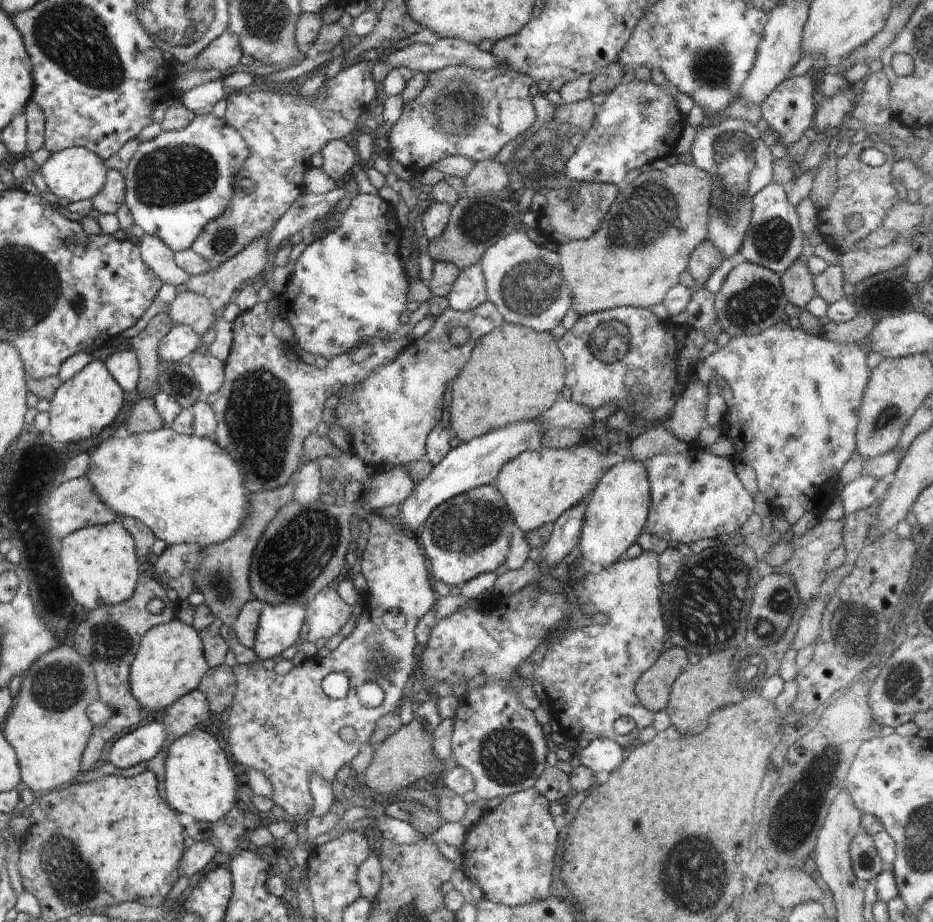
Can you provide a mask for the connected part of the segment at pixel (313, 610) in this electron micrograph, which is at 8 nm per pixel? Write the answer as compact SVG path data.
M334 586L322 589L307 604L306 608L306 638L316 642L320 638L334 636L352 614L352 607L338 596Z

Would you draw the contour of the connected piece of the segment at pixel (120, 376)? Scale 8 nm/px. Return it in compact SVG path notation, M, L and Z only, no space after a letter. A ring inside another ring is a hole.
M120 350L110 354L105 364L112 373L114 380L121 385L126 392L132 392L140 382L140 361L134 351Z

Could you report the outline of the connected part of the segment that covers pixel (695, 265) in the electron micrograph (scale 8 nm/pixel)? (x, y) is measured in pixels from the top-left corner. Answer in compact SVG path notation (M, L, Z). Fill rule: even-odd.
M706 239L702 244L698 244L690 254L690 262L688 262L686 271L698 284L704 285L723 260L722 250L718 250L712 242Z

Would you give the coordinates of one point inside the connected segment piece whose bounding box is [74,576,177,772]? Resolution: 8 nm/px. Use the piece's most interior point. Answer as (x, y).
(110, 636)

